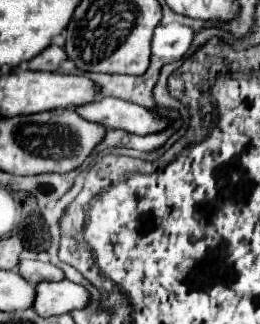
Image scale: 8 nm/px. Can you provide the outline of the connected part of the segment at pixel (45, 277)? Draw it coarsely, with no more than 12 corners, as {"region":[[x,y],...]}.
{"region":[[23,258],[19,274],[33,284],[59,282],[61,268]]}

